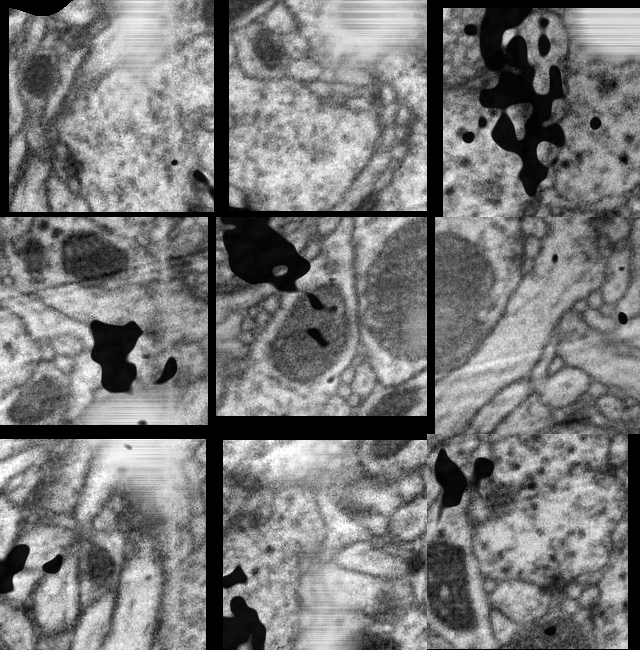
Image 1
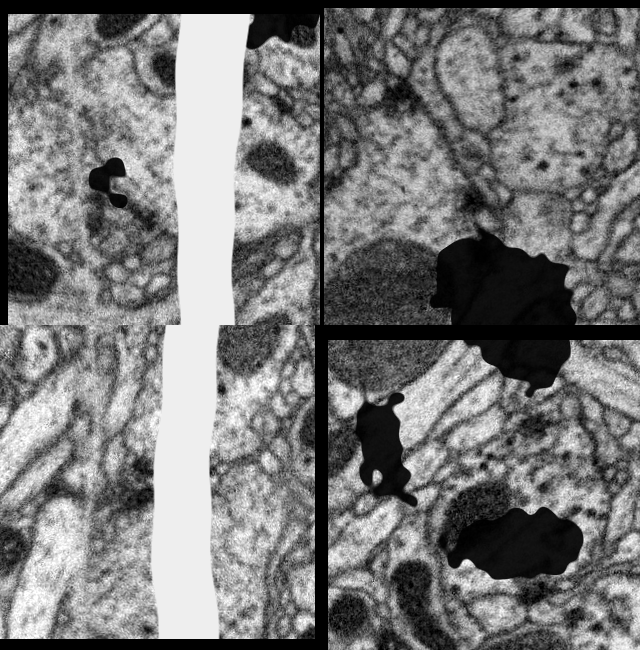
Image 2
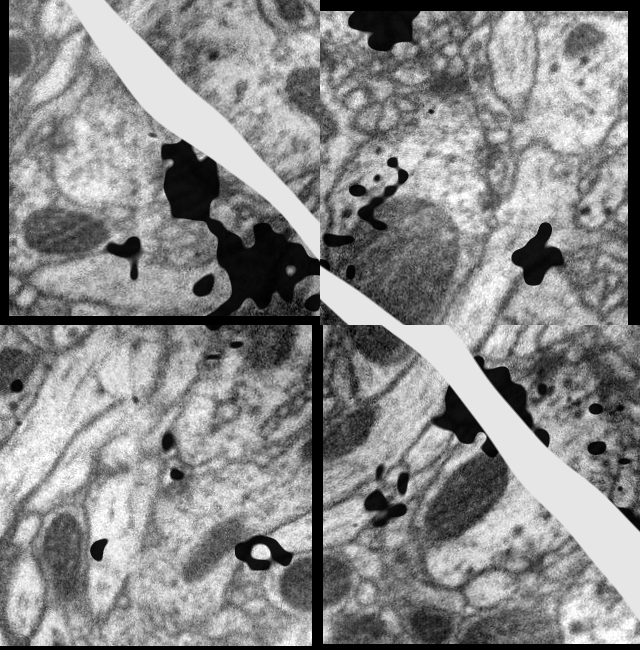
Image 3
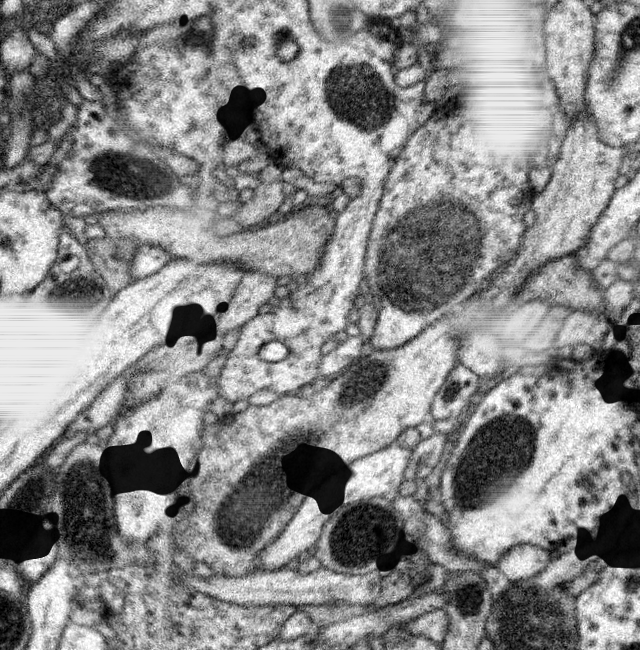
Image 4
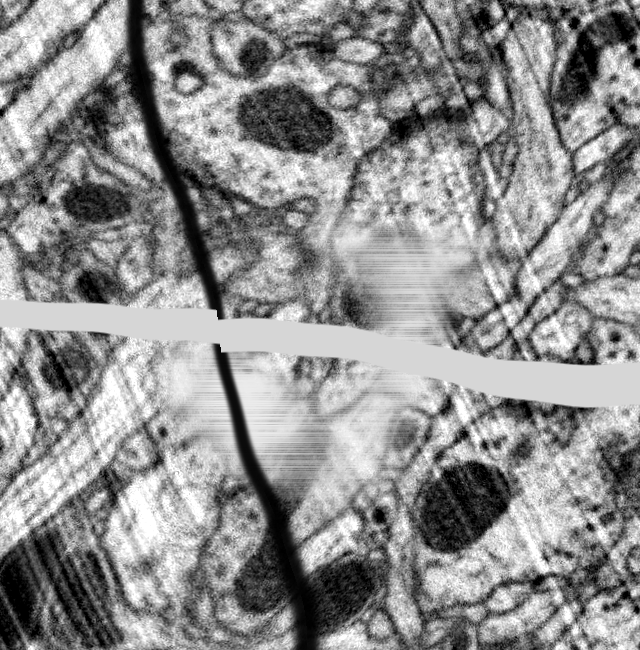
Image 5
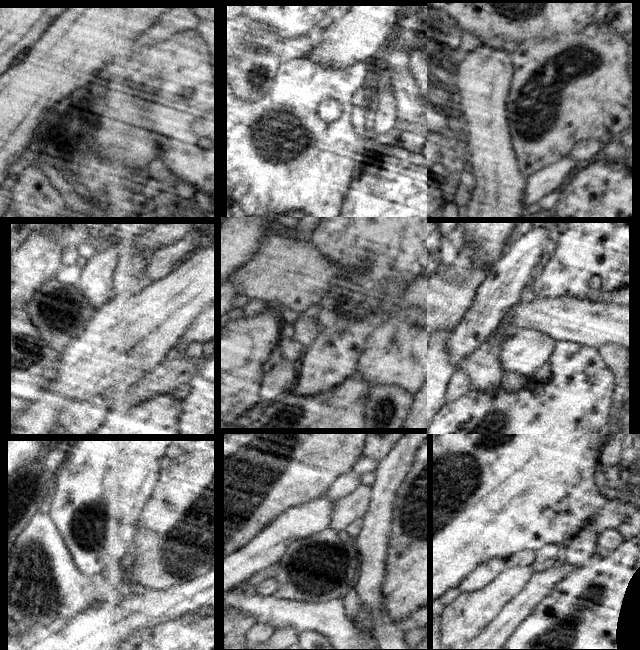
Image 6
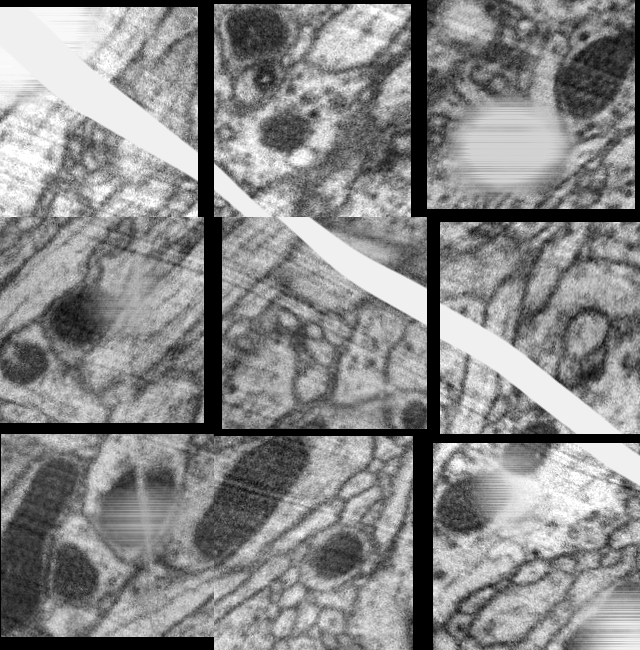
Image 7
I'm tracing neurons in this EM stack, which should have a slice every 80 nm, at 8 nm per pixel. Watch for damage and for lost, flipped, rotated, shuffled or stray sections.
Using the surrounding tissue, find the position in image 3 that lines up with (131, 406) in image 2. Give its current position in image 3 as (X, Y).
(175, 399)

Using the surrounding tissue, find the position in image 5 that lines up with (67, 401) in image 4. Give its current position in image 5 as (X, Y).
(65, 478)

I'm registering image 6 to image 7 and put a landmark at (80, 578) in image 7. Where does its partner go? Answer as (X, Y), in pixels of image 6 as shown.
(38, 586)

